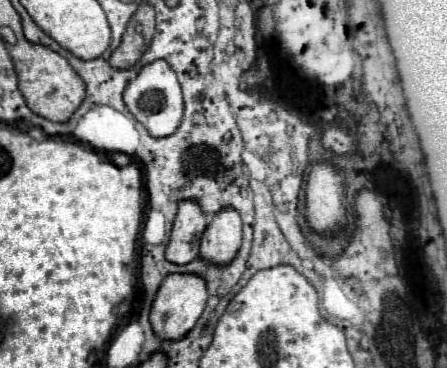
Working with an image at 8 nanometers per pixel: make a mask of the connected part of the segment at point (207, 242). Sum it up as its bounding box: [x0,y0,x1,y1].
[200,206,242,264]

